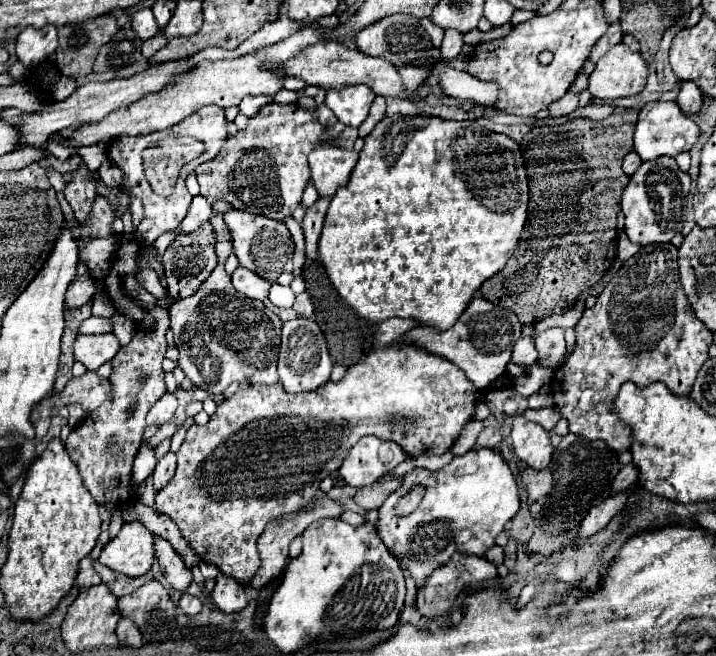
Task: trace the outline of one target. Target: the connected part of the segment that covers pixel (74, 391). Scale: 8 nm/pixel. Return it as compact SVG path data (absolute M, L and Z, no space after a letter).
M86 371L80 377L72 377L68 385L64 387L64 393L70 403L80 403L86 413L94 411L110 393L112 383L104 377L100 377L96 371Z

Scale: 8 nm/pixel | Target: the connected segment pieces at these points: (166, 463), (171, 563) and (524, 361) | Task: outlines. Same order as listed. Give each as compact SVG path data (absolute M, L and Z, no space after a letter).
M166 453L158 463L156 469L152 473L152 481L154 481L154 489L160 491L172 477L176 471L176 455L174 453Z
M160 537L154 539L154 551L156 551L158 565L160 565L160 571L164 573L166 581L174 589L184 591L192 583L192 573L190 573L190 569L184 567L178 553L172 549L172 545L166 539L160 539Z
M520 337L512 349L512 363L516 365L534 365L536 361L536 349L530 337Z

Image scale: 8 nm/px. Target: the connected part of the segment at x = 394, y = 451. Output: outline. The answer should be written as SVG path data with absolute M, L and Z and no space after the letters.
M366 435L350 449L338 473L350 487L360 489L372 485L378 477L386 475L404 459L408 457L400 445Z

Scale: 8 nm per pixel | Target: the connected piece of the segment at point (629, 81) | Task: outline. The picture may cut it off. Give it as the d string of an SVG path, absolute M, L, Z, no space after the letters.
M618 43L598 59L588 79L588 91L598 99L634 95L646 85L646 75L648 65L640 53L632 53L624 43Z

